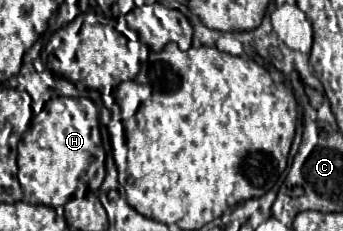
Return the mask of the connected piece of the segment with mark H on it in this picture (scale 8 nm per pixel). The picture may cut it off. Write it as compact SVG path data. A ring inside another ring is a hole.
M54 97L45 103L38 115L32 116L30 127L18 144L18 181L24 192L24 202L56 208L64 206L76 192L88 190L80 177L82 172L88 170L92 162L102 162L105 158L99 125L98 107L84 97ZM94 152L96 160L90 160Z

